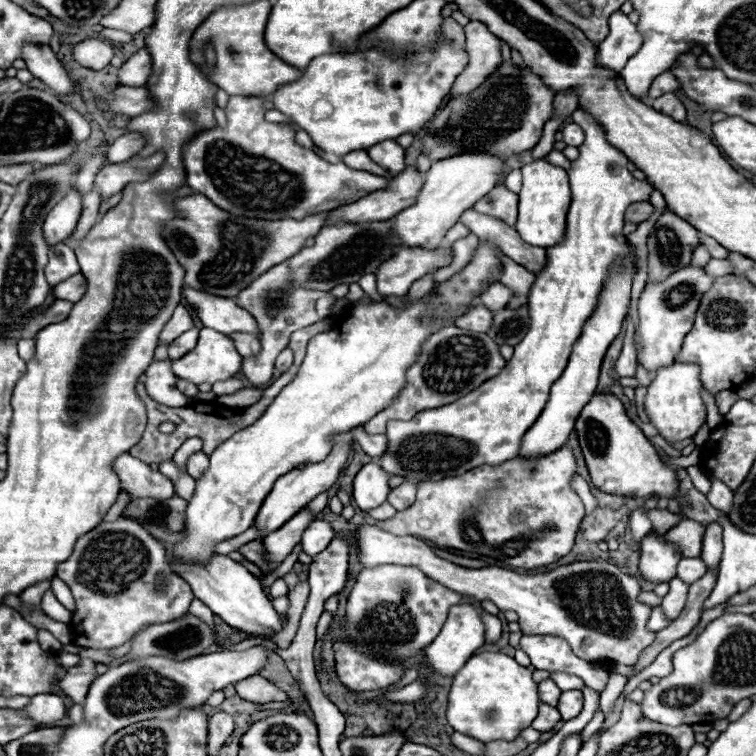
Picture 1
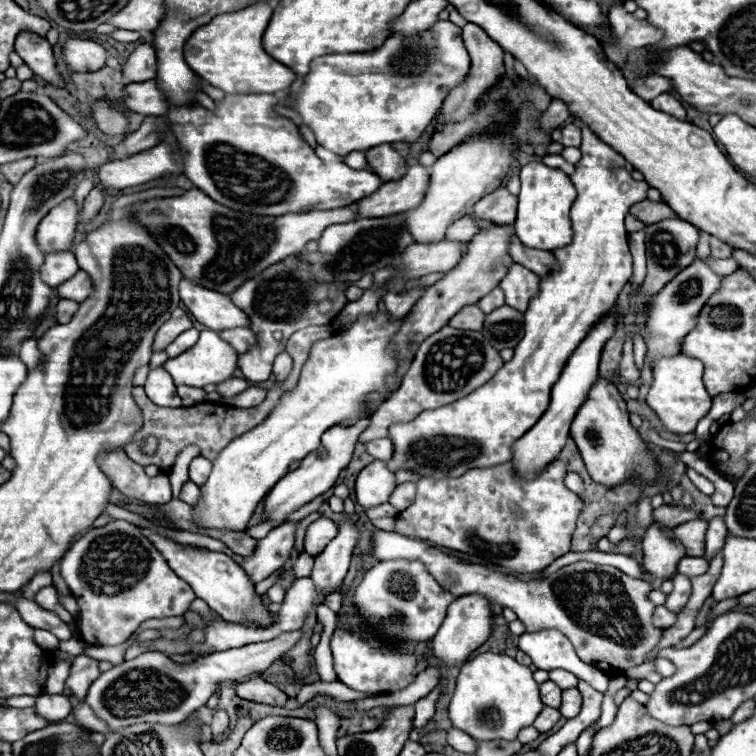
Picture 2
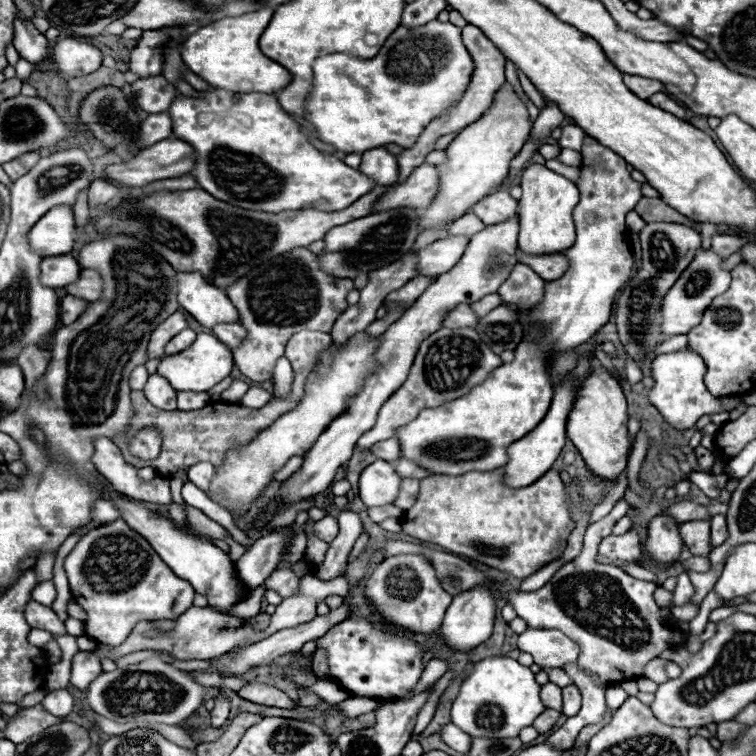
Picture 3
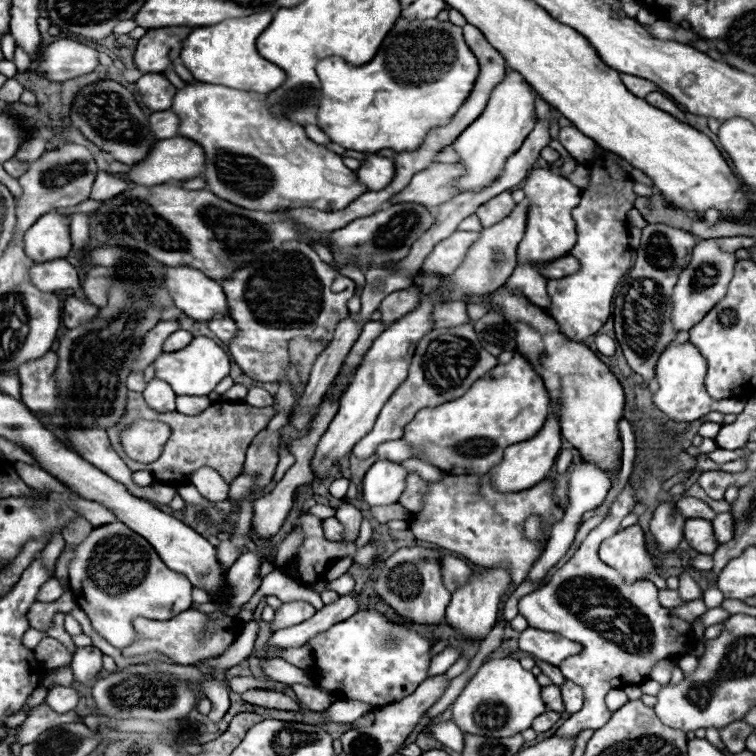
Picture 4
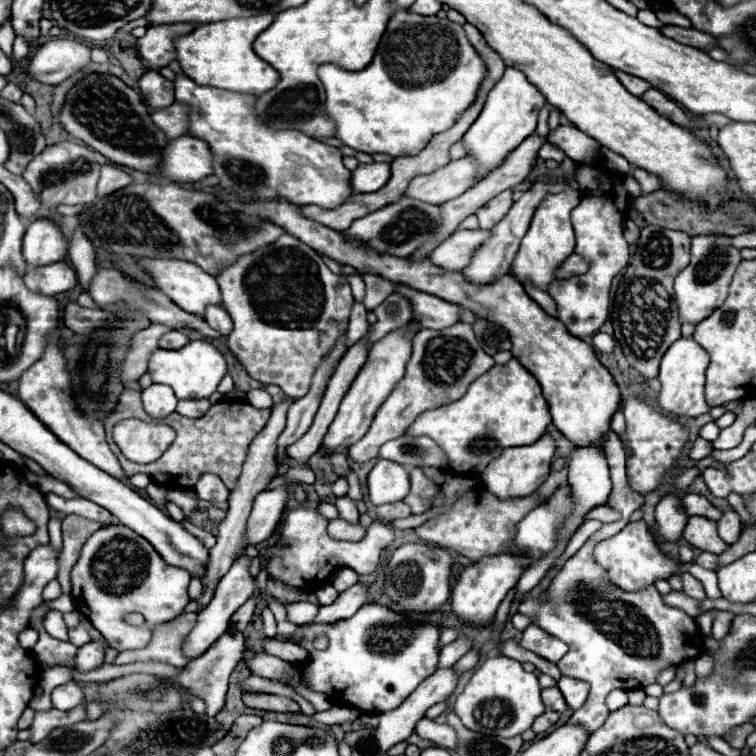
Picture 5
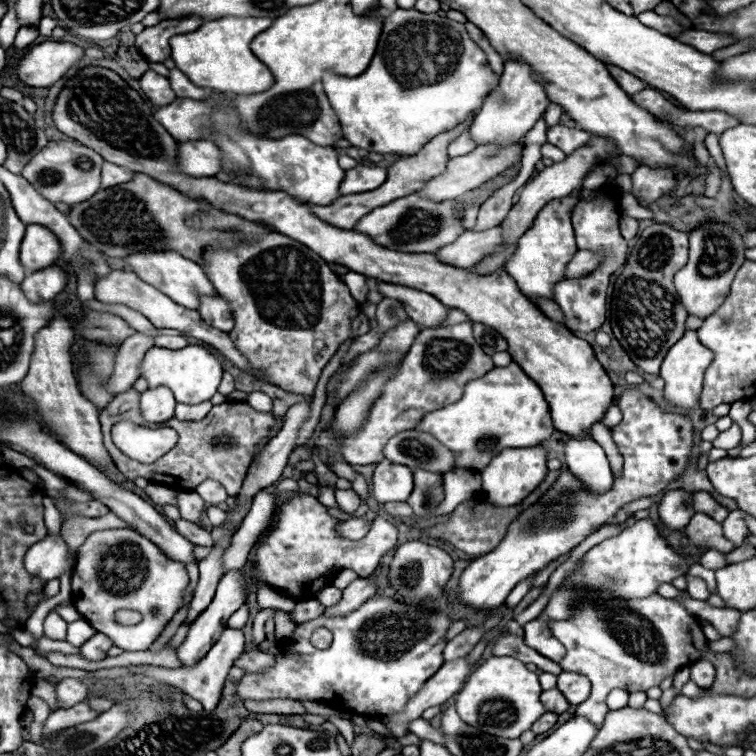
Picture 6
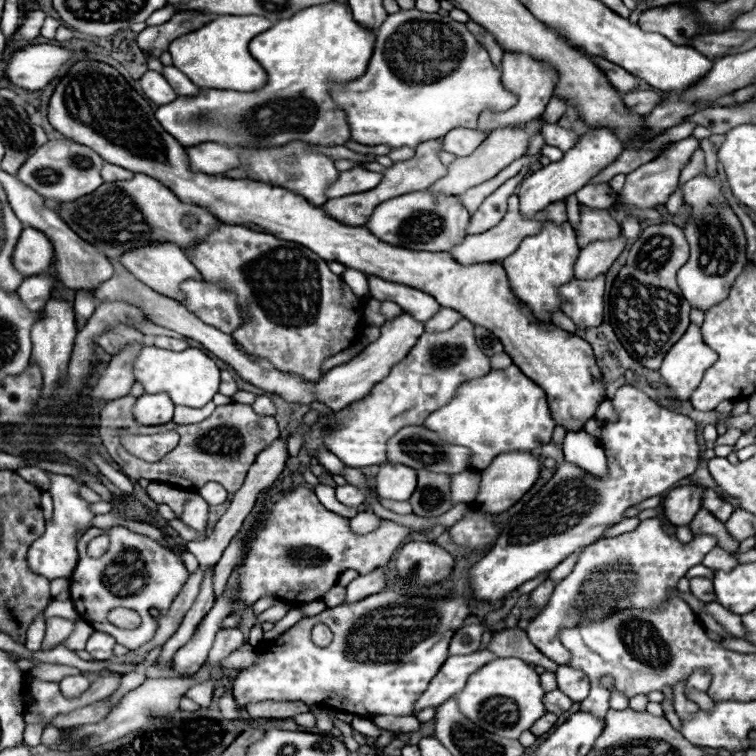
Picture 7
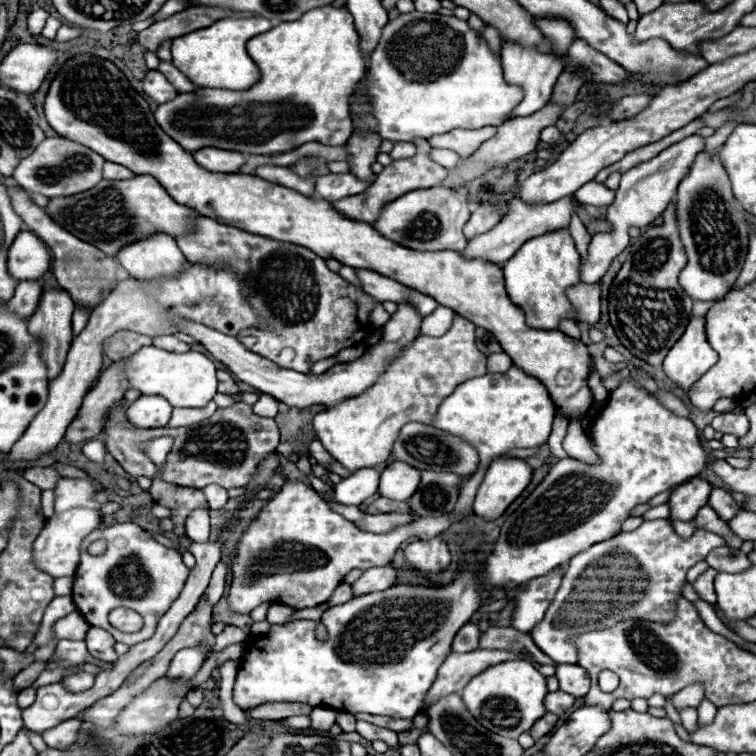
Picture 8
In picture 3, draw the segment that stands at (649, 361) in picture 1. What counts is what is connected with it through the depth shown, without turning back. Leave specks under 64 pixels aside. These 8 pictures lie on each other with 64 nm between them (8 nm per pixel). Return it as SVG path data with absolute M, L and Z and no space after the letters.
M698 250L692 264L682 272L678 282L668 290L664 296L664 306L662 306L662 332L666 336L676 336L676 334L686 334L690 328L700 324L700 316L704 314L704 308L712 304L712 300L728 290L730 284L730 272L722 268L724 258L718 256L712 250Z

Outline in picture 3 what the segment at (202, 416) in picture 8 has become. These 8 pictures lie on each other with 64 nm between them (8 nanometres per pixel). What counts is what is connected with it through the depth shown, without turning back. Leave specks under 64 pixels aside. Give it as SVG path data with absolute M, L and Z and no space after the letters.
M180 392L178 394L178 410L182 410L182 412L204 408L208 404L210 404L208 392Z

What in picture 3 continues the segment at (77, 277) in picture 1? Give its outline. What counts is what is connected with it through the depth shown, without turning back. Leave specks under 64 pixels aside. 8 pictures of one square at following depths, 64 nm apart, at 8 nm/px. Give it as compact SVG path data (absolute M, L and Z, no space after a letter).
M82 270L80 278L70 284L68 294L82 298L82 300L100 300L100 292L102 292L102 276L100 272L92 272L92 270Z

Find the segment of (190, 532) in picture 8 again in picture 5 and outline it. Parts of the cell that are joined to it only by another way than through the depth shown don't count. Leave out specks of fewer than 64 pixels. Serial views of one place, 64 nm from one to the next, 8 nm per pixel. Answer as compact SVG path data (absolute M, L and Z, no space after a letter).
M170 490L168 500L176 502L182 508L184 516L190 516L196 510L196 504L198 504L198 496L190 494L190 492L184 492L184 490Z

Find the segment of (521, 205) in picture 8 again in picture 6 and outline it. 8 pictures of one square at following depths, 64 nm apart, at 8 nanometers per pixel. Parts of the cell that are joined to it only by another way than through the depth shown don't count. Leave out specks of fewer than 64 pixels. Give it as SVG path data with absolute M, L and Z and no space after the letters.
M490 228L484 232L470 232L466 230L464 234L460 234L460 238L444 248L440 248L436 254L440 256L440 260L458 266L458 268L472 268L472 264L476 264L476 260L480 260L480 256L488 256L488 252L498 252L502 248L504 236L502 236L502 228Z

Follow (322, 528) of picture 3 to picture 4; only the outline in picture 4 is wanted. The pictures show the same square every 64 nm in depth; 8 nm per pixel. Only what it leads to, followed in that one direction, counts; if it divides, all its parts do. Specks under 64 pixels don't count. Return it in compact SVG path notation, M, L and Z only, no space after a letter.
M336 518L324 520L324 536L328 540L342 540L344 538L344 526Z

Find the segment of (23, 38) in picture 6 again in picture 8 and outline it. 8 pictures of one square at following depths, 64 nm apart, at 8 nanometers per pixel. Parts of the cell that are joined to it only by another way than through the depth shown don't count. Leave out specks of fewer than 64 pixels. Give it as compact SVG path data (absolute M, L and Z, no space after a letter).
M38 8L38 10L32 10L30 16L28 16L28 30L34 32L34 34L40 34L44 24L46 24L46 18L48 18L48 12L44 8Z

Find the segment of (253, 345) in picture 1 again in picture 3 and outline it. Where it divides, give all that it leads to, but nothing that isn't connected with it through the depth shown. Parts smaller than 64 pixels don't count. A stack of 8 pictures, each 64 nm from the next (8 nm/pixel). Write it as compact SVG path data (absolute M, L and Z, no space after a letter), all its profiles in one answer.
M216 324L212 332L220 342L224 342L230 348L236 348L246 338L246 330L240 324Z

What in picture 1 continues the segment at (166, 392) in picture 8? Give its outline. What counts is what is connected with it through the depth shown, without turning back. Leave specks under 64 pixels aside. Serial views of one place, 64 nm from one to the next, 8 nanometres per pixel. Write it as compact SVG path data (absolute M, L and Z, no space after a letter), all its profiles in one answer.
M202 328L194 350L178 360L172 360L172 372L178 380L192 384L214 384L232 378L242 368L242 356L236 352L234 342L212 328Z

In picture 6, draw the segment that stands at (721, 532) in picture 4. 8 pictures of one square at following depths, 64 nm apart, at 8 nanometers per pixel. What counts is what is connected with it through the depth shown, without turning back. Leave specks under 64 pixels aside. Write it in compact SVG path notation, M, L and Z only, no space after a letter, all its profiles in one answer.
M734 510L728 514L728 518L722 522L722 530L724 530L724 536L734 542L734 544L742 544L744 538L750 534L748 532L748 526L744 522L744 512L742 510Z

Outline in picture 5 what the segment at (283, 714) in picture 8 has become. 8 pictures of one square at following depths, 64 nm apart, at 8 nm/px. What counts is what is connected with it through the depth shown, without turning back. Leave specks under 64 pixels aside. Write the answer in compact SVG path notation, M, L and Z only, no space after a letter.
M244 694L244 704L266 712L300 712L300 706L294 700L276 694Z

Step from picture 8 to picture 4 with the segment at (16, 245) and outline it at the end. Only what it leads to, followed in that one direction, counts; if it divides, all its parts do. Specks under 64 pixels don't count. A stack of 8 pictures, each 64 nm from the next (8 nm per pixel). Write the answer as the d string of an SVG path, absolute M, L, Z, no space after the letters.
M48 212L24 234L24 252L28 252L36 264L56 260L56 256L68 256L70 250L72 242L64 214Z

